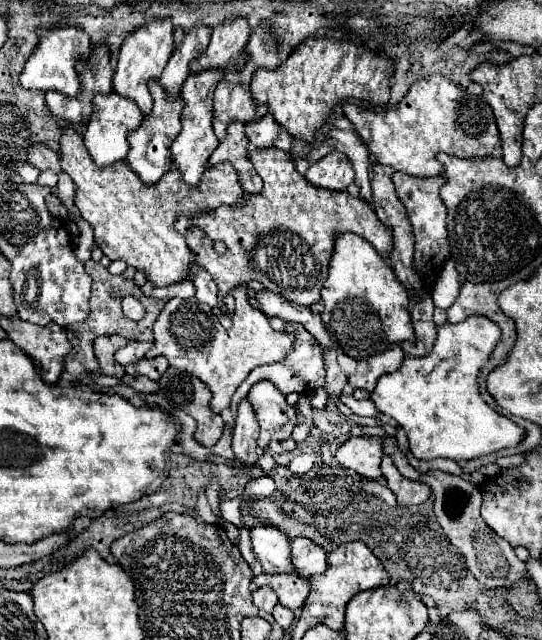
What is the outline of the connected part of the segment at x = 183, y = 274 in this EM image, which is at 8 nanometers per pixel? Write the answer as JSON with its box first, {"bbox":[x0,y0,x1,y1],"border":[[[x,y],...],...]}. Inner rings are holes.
{"bbox":[60,127,244,287],"border":[[[66,127],[60,135],[60,165],[62,171],[76,183],[74,205],[80,215],[94,229],[94,243],[110,259],[124,259],[136,271],[144,271],[146,279],[164,287],[190,279],[192,253],[184,243],[184,237],[174,229],[174,215],[194,215],[220,205],[242,203],[244,191],[238,175],[230,163],[208,167],[198,187],[190,187],[178,169],[170,169],[158,183],[146,187],[126,161],[110,167],[98,167],[82,143],[82,135],[76,127]]]}

